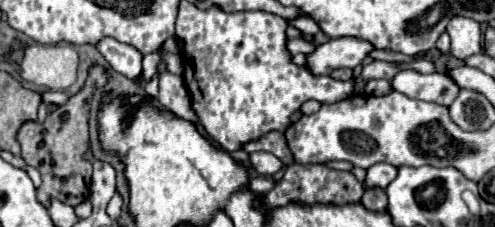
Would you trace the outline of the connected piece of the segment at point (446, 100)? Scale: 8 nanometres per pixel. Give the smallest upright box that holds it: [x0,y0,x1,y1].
[392,67,460,107]

